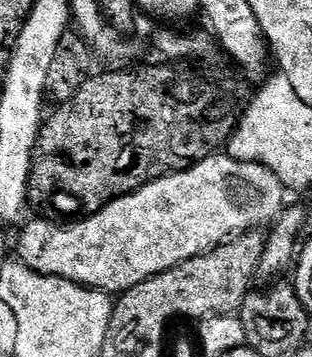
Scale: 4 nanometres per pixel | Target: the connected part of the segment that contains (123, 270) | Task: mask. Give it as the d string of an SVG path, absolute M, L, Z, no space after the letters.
M225 153L211 155L210 158L194 164L186 171L175 171L172 175L165 175L162 179L157 179L155 183L144 185L140 190L133 191L131 195L121 195L119 199L114 199L107 207L100 208L94 214L87 214L85 217L79 218L79 223L66 223L61 227L58 223L49 223L46 219L34 219L22 231L22 236L18 239L18 251L21 262L25 263L34 271L38 271L41 275L56 275L60 279L71 279L77 283L79 287L89 287L95 291L105 291L107 293L121 293L132 289L136 285L140 285L145 279L151 279L154 275L164 273L168 269L172 269L176 265L180 265L184 261L188 261L197 255L204 255L207 251L211 251L214 247L220 247L223 243L233 240L235 237L245 235L247 233L257 232L258 227L263 229L269 228L274 220L286 210L288 206L288 188L282 179L272 173L272 169L268 169L259 163L241 163L230 158Z

